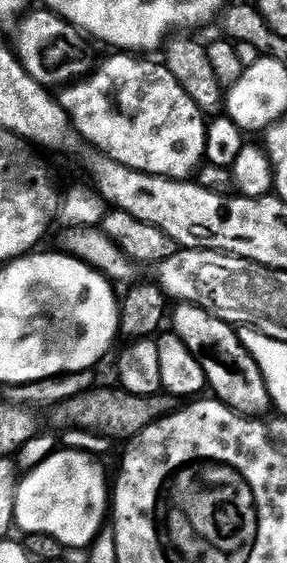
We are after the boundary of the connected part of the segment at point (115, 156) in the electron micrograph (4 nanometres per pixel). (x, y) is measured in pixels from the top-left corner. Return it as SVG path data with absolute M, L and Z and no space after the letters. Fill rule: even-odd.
M122 51L117 55L118 57L110 57L102 66L95 68L93 72L82 78L81 81L75 81L65 86L57 94L56 100L62 109L70 117L70 123L74 130L84 138L87 145L94 146L95 149L101 153L107 153L113 161L120 163L129 169L135 169L141 173L151 173L153 177L171 177L173 181L185 181L193 178L198 173L200 166L203 164L206 155L206 126L208 124L208 117L204 110L193 101L192 96L188 95L180 83L176 81L175 75L166 68L165 64L154 61L141 61L141 56L131 55L129 52Z

